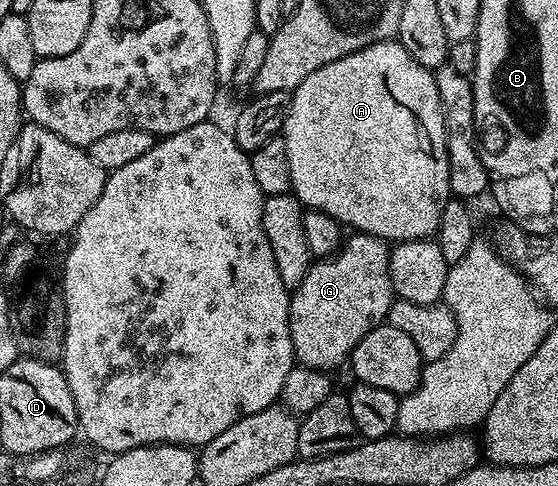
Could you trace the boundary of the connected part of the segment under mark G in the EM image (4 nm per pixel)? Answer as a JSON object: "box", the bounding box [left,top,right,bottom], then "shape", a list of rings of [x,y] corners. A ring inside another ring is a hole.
{"box":[288,232,394,370],"shape":[[[356,232],[345,239],[335,253],[320,258],[309,268],[306,278],[291,293],[288,301],[290,318],[290,342],[296,355],[295,363],[305,368],[323,368],[333,370],[351,357],[354,346],[372,328],[385,323],[388,311],[394,299],[390,274],[388,273],[388,254],[390,248],[377,236],[367,236]]]}

